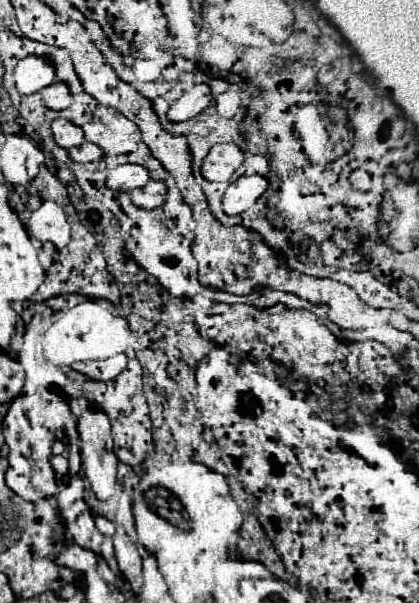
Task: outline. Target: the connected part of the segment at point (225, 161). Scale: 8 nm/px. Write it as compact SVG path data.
M222 143L222 145L214 145L204 161L212 165L228 165L232 171L244 161L244 153L234 143Z

